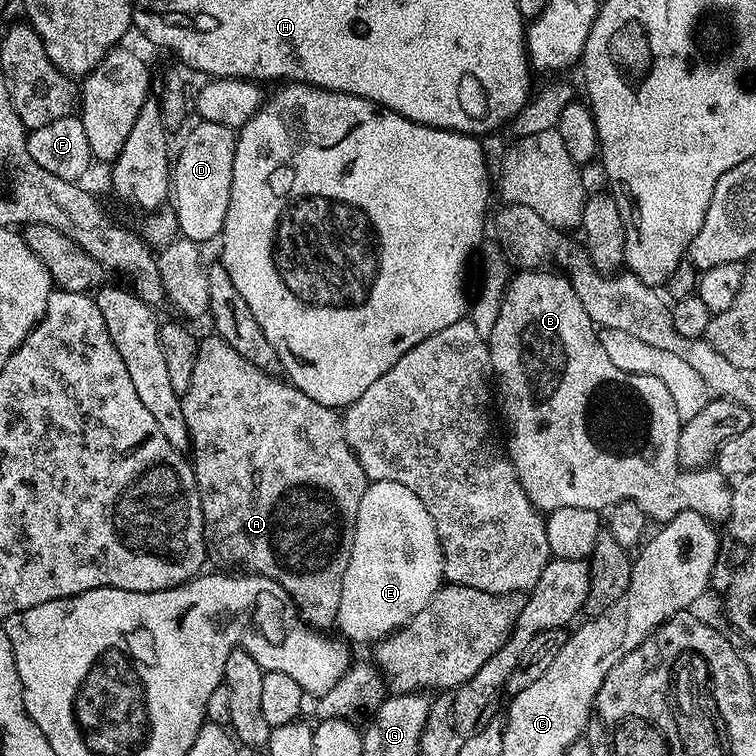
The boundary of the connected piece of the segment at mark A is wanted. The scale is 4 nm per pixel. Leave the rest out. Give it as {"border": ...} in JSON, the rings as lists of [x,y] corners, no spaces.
{"border":[[[209,334],[205,340],[203,337],[203,339],[197,343],[196,357],[194,358],[194,375],[190,377],[190,386],[182,393],[180,405],[182,406],[182,414],[184,415],[186,430],[188,431],[192,473],[196,475],[196,489],[200,491],[200,509],[202,510],[202,518],[204,519],[204,538],[207,547],[210,549],[211,555],[213,552],[213,554],[216,555],[224,564],[241,564],[241,566],[244,567],[241,569],[247,570],[249,573],[257,576],[265,576],[274,582],[278,582],[282,586],[282,590],[286,590],[291,594],[292,601],[300,610],[300,615],[303,616],[313,628],[317,630],[326,630],[329,625],[335,625],[336,615],[338,614],[338,602],[342,598],[342,578],[346,574],[346,562],[350,558],[350,550],[352,549],[352,543],[354,542],[354,526],[356,525],[356,519],[358,518],[358,502],[362,502],[362,494],[368,488],[370,483],[368,476],[362,470],[362,466],[354,454],[354,450],[346,442],[344,421],[341,413],[335,408],[322,406],[322,402],[314,402],[314,398],[310,398],[306,394],[302,394],[302,390],[298,390],[287,379],[281,378],[279,375],[270,372],[263,372],[258,366],[254,366],[250,362],[246,362],[246,358],[242,358],[242,354],[238,354],[238,350],[234,350],[234,346],[226,346],[226,342],[221,340],[220,337],[215,334]]]}

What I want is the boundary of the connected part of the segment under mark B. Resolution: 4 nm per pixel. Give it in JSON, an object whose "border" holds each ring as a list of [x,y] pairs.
{"border":[[[520,270],[517,273],[517,276],[515,273],[509,279],[508,287],[504,290],[502,306],[498,310],[498,322],[494,322],[494,330],[490,330],[486,339],[494,384],[498,389],[500,412],[504,415],[505,422],[508,423],[506,451],[518,474],[518,482],[522,486],[522,490],[526,490],[533,506],[542,514],[562,510],[562,506],[582,506],[586,510],[600,512],[623,500],[635,500],[638,506],[642,506],[644,515],[648,517],[649,521],[655,522],[657,525],[665,524],[680,512],[697,512],[713,522],[727,521],[732,501],[732,484],[729,477],[724,476],[715,466],[685,468],[680,463],[678,438],[682,422],[678,418],[678,406],[674,406],[674,397],[670,395],[670,390],[666,390],[666,386],[662,386],[662,382],[658,382],[658,378],[618,370],[618,366],[614,366],[614,362],[610,362],[610,357],[602,347],[599,331],[593,324],[590,314],[586,314],[582,302],[578,302],[578,294],[574,294],[574,286],[568,281],[567,276],[556,270]]]}

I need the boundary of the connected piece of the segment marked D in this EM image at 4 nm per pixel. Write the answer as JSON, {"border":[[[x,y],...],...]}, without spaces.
{"border":[[[200,120],[190,128],[170,168],[170,207],[176,213],[179,235],[204,246],[207,240],[215,241],[219,237],[224,225],[225,212],[229,206],[230,182],[234,178],[237,133],[222,126],[222,122],[209,120]]]}

